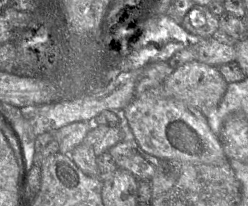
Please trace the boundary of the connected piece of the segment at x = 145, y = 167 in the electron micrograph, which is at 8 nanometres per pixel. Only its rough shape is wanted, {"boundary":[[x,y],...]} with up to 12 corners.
{"boundary":[[134,138],[108,150],[119,168],[150,181],[161,161]]}

